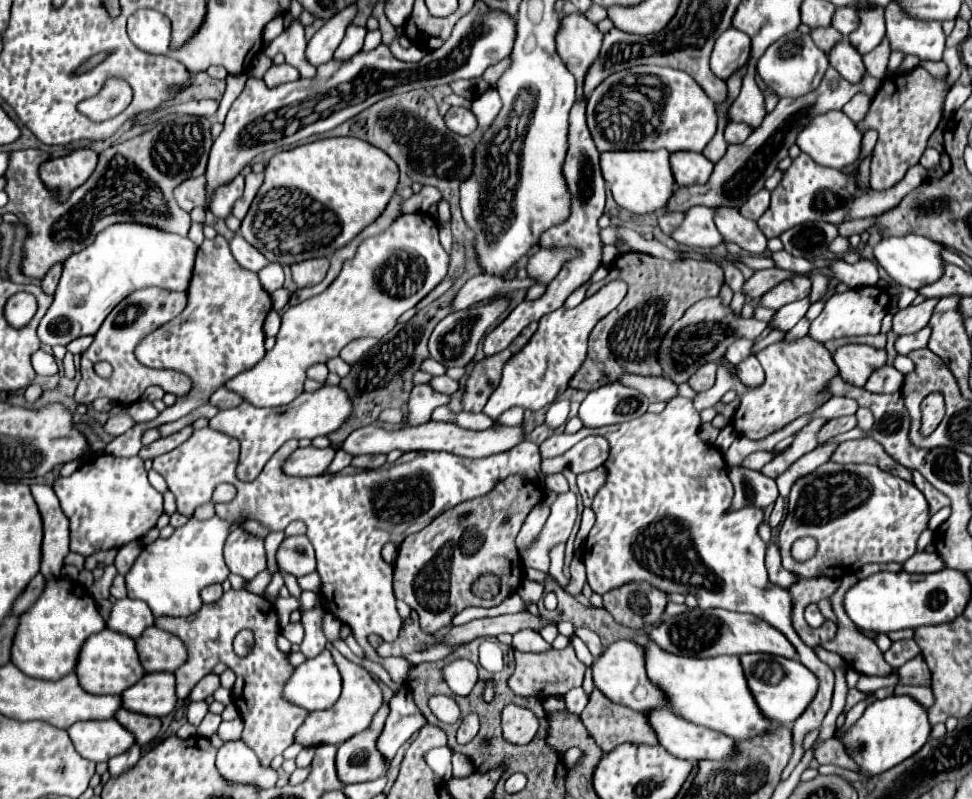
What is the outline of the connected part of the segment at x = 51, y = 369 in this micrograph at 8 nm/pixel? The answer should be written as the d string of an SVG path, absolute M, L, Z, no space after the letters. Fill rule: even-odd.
M41 349L31 355L31 363L33 363L33 369L37 375L55 375L59 371L55 357L51 353L41 351Z

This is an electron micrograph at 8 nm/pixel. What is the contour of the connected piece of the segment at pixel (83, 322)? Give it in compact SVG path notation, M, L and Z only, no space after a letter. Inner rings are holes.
M123 223L107 227L93 245L89 245L85 251L71 255L63 263L63 275L59 281L59 287L55 291L53 303L47 309L45 317L39 323L37 337L43 345L55 347L55 345L69 345L73 339L83 335L95 335L105 321L105 317L113 311L117 303L121 303L129 293L141 289L141 287L161 287L169 291L187 291L193 271L197 245L185 237L179 235L165 235L165 231L153 231L149 227L141 227L139 223Z

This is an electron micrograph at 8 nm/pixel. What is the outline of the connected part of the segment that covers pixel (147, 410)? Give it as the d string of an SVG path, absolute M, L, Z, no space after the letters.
M135 401L135 403L129 407L129 415L131 415L137 423L143 423L143 421L155 419L155 417L159 415L159 411L157 411L149 401Z

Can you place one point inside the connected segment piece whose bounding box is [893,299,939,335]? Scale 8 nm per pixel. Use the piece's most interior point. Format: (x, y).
(910, 320)

